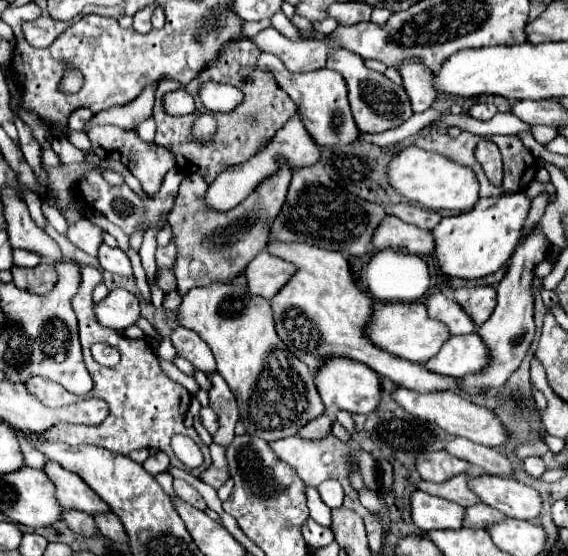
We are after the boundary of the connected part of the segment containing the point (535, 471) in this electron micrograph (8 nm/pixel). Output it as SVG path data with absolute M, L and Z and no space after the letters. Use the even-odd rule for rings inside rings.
M538 456L527 457L523 460L523 464L526 472L534 478L541 477L546 470L546 466L543 459Z

